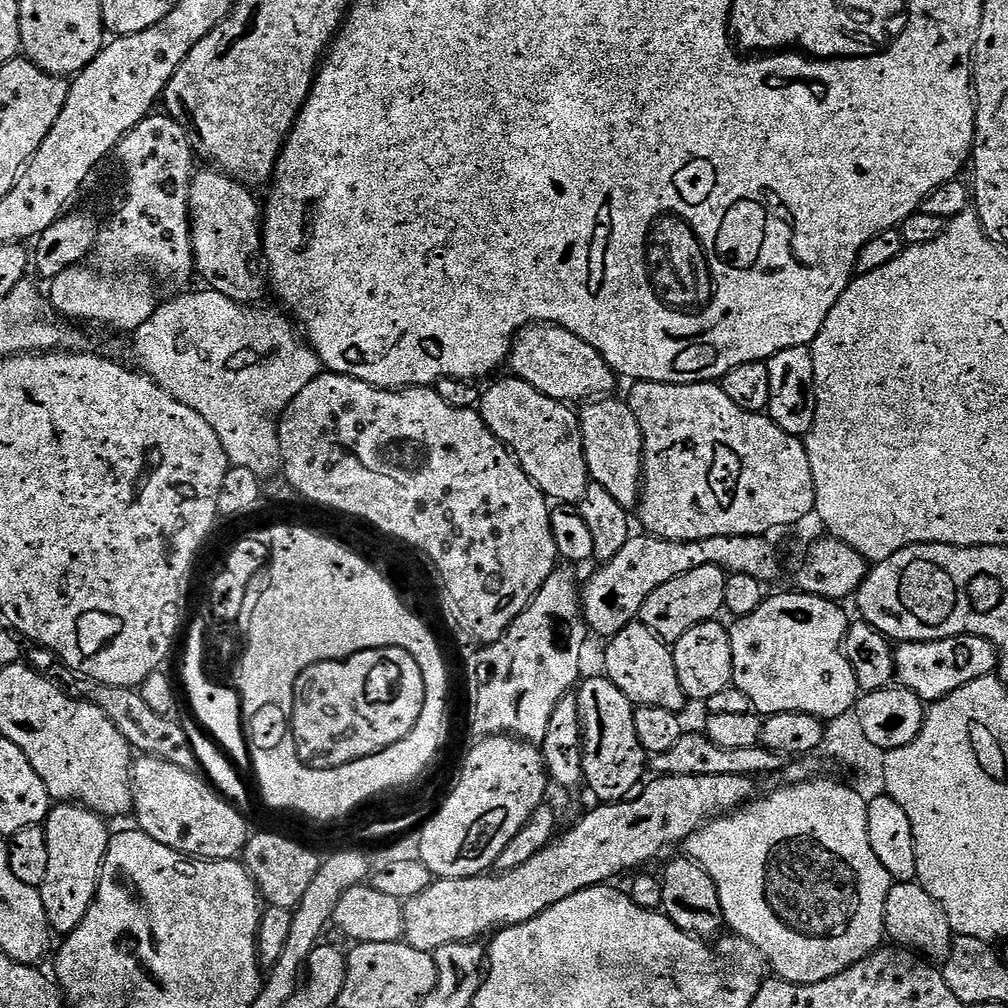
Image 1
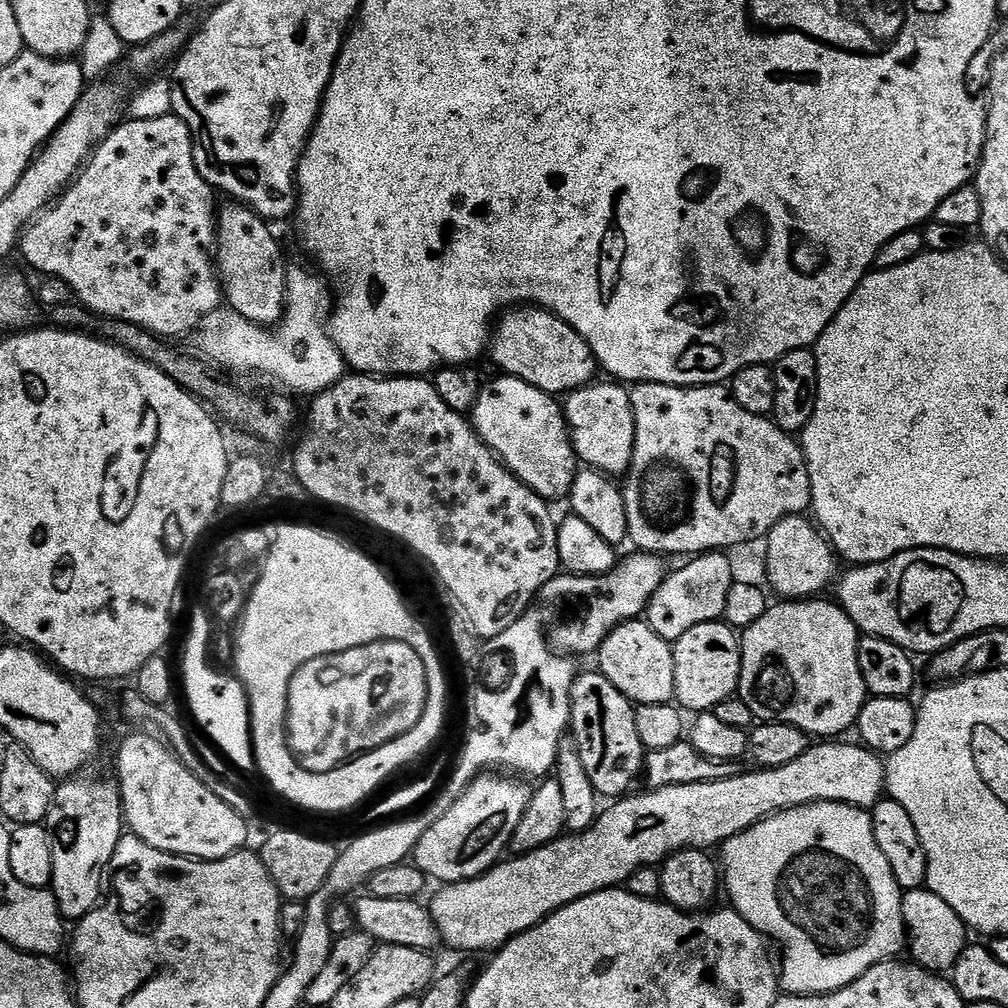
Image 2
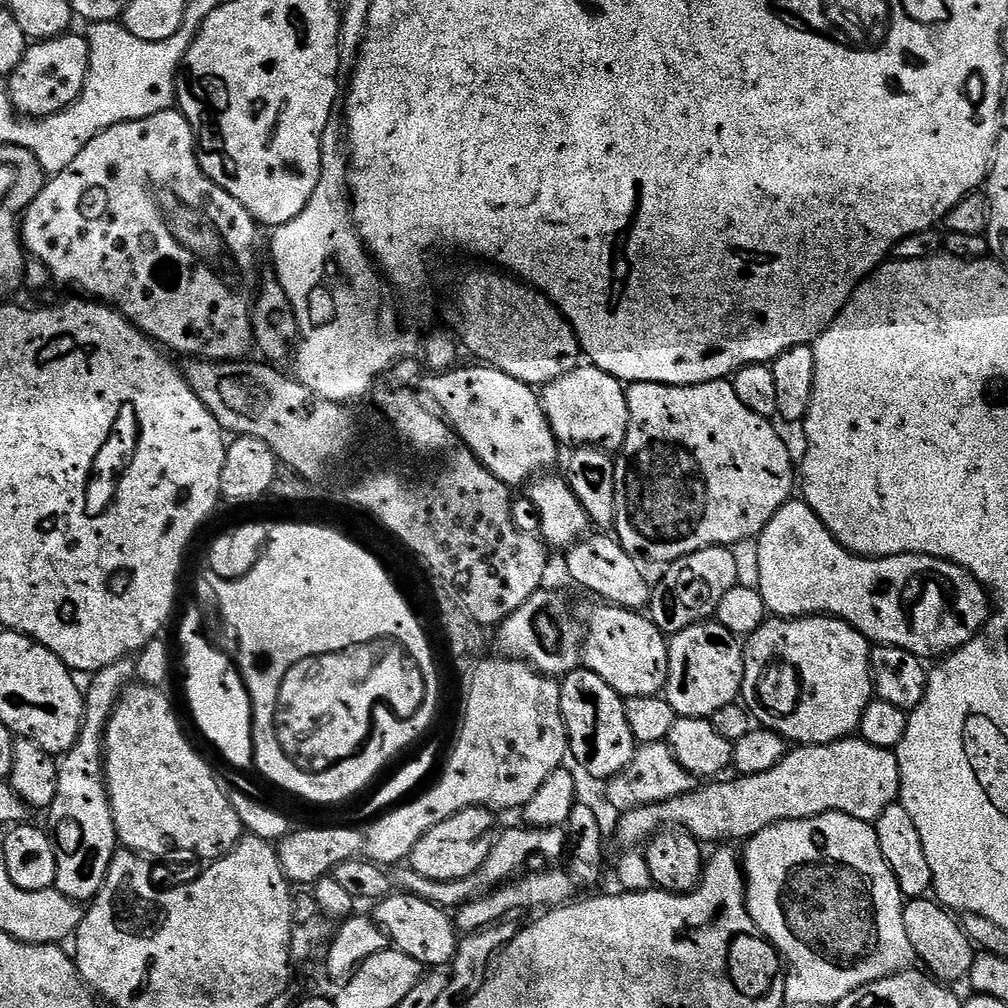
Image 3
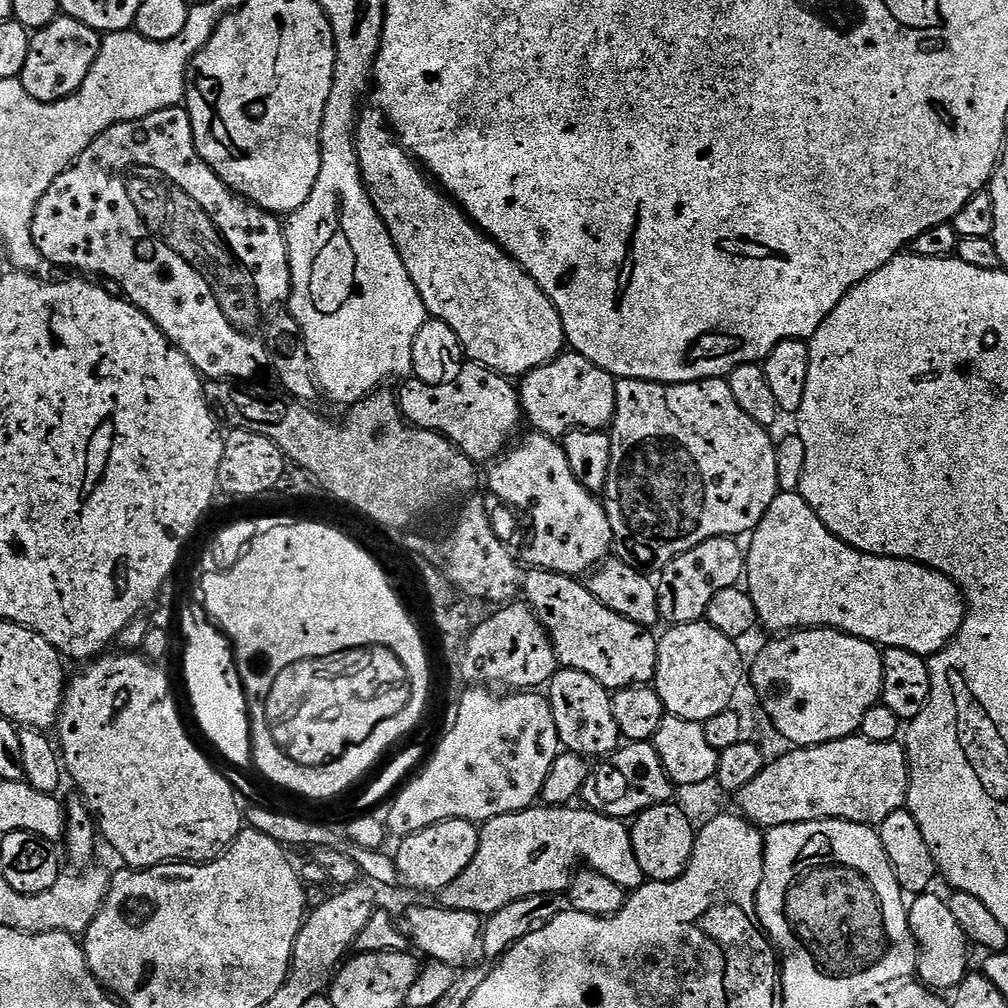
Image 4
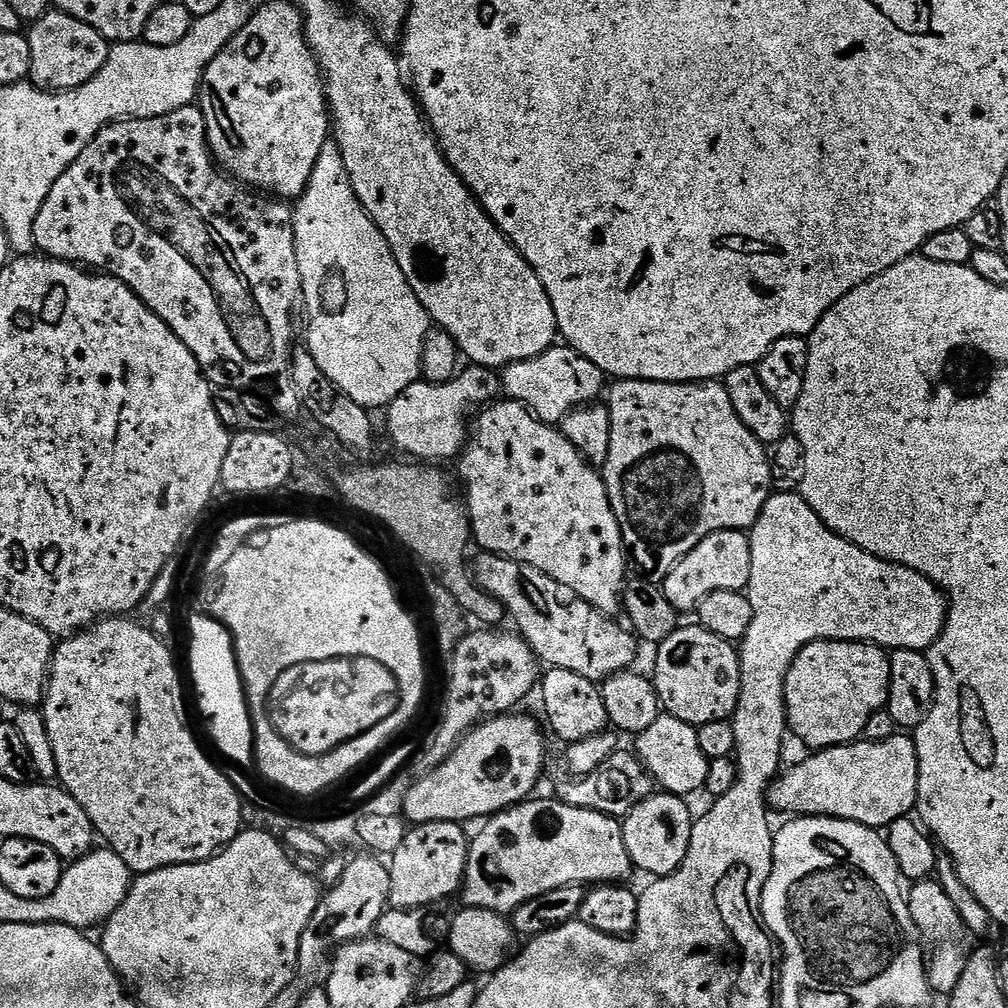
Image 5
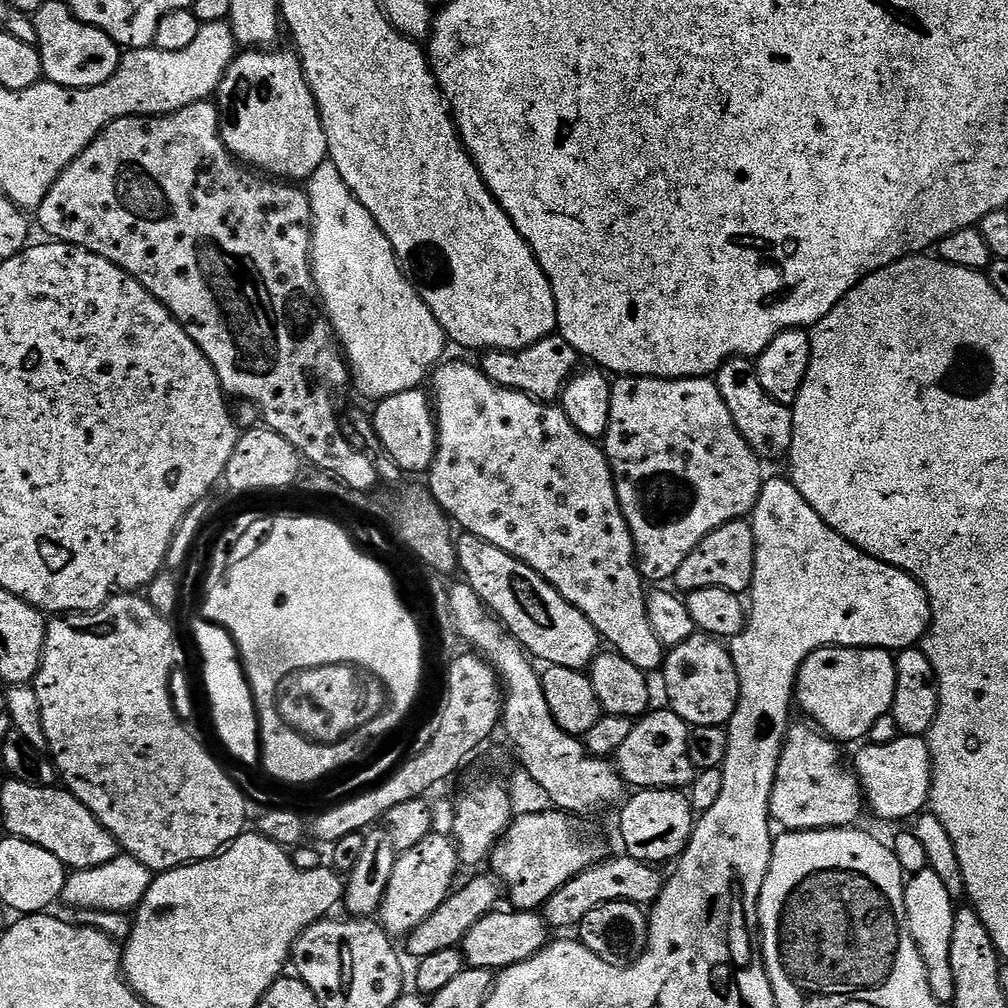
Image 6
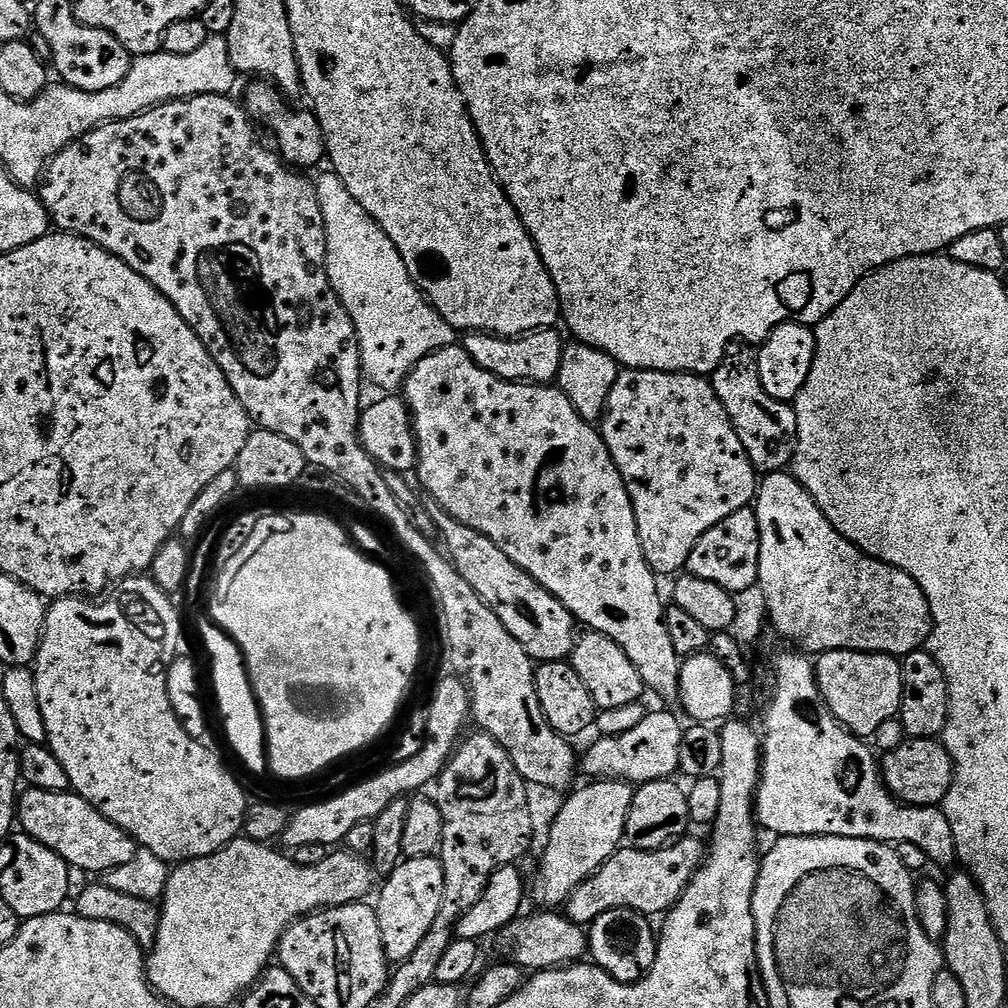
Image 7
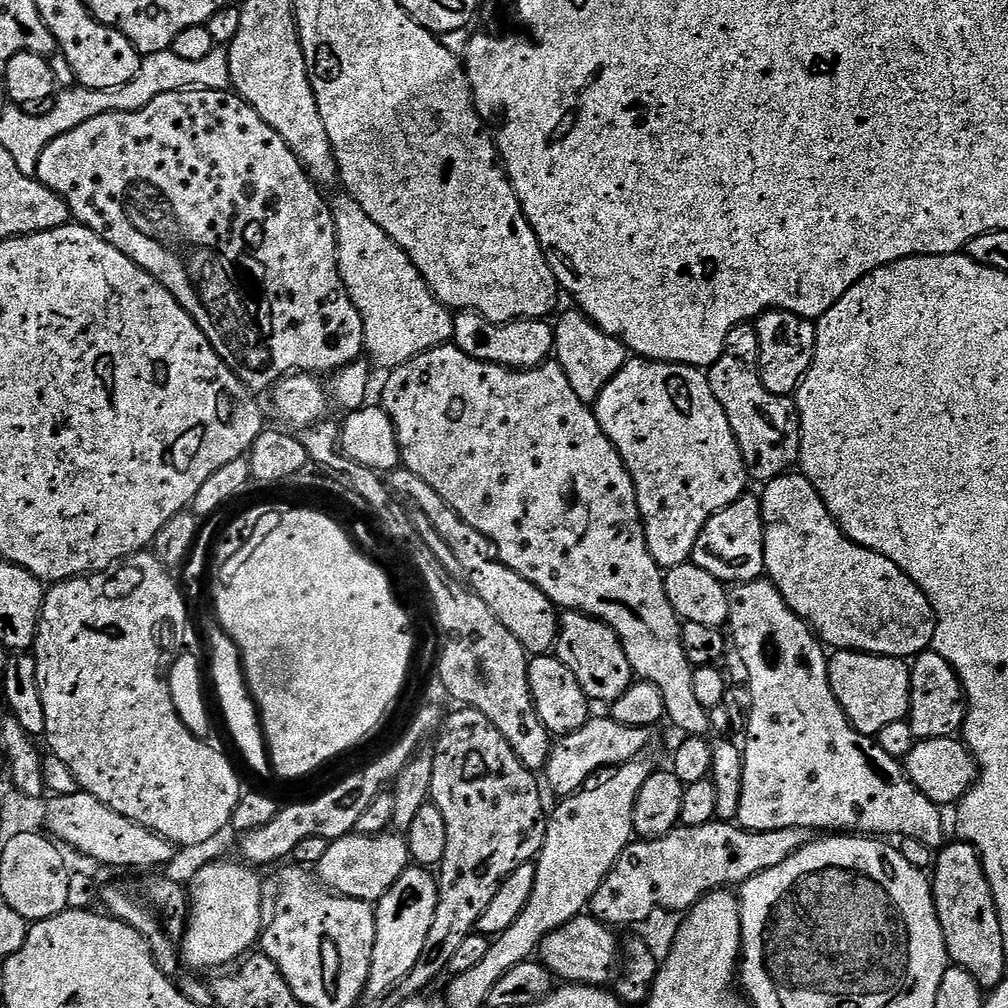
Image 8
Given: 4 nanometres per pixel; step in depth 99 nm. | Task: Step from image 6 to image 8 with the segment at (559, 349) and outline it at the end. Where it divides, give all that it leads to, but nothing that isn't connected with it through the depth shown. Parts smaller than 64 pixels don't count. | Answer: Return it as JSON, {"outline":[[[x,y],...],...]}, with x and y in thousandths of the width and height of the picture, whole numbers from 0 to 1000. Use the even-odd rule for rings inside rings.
{"outline":[[[459,308],[451,311],[448,337],[451,344],[458,346],[466,355],[513,367],[535,365],[549,352],[552,344],[552,330],[544,317],[508,317],[505,321],[491,321],[472,310]]]}

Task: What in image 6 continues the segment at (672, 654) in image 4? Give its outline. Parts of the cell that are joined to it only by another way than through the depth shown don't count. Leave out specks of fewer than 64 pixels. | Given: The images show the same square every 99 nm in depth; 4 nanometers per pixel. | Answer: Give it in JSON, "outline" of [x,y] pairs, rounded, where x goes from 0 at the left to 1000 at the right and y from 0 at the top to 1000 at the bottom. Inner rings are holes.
{"outline":[[[691,629],[681,637],[662,644],[659,653],[657,668],[659,667],[659,687],[663,689],[662,701],[688,722],[721,719],[732,700],[732,688],[734,688],[732,669],[728,665],[725,646],[719,640],[717,643],[714,639],[717,638],[709,631]]]}

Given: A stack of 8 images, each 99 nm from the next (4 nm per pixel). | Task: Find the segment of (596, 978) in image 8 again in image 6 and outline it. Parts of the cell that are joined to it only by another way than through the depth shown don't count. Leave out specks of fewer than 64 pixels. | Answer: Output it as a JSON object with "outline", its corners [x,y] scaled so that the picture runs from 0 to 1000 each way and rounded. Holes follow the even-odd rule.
{"outline":[[[493,903],[482,907],[482,911],[466,919],[458,938],[463,959],[499,962],[514,954],[522,954],[522,950],[530,950],[530,946],[534,946],[545,936],[546,922],[535,904],[503,904]]]}

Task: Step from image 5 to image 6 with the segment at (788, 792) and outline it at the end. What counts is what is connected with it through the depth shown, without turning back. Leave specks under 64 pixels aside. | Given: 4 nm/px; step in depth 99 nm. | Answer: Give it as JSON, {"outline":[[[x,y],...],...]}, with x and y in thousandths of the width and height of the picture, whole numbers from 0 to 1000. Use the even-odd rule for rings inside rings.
{"outline":[[[892,729],[878,738],[858,737],[849,750],[847,765],[853,774],[860,801],[873,813],[901,813],[921,802],[925,779],[925,753],[921,736],[915,730]]]}

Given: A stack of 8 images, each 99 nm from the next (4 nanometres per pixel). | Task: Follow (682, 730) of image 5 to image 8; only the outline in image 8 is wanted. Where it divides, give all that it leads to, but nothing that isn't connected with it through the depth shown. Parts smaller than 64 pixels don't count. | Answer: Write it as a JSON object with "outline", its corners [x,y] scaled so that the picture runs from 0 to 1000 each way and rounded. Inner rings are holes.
{"outline":[[[605,712],[584,713],[583,718],[577,720],[577,724],[564,730],[557,730],[549,737],[542,759],[545,780],[553,786],[553,791],[568,790],[588,773],[586,770],[594,762],[607,764],[622,754],[632,753],[638,747],[635,745],[643,738],[643,729],[645,729],[644,723],[617,720]]]}

